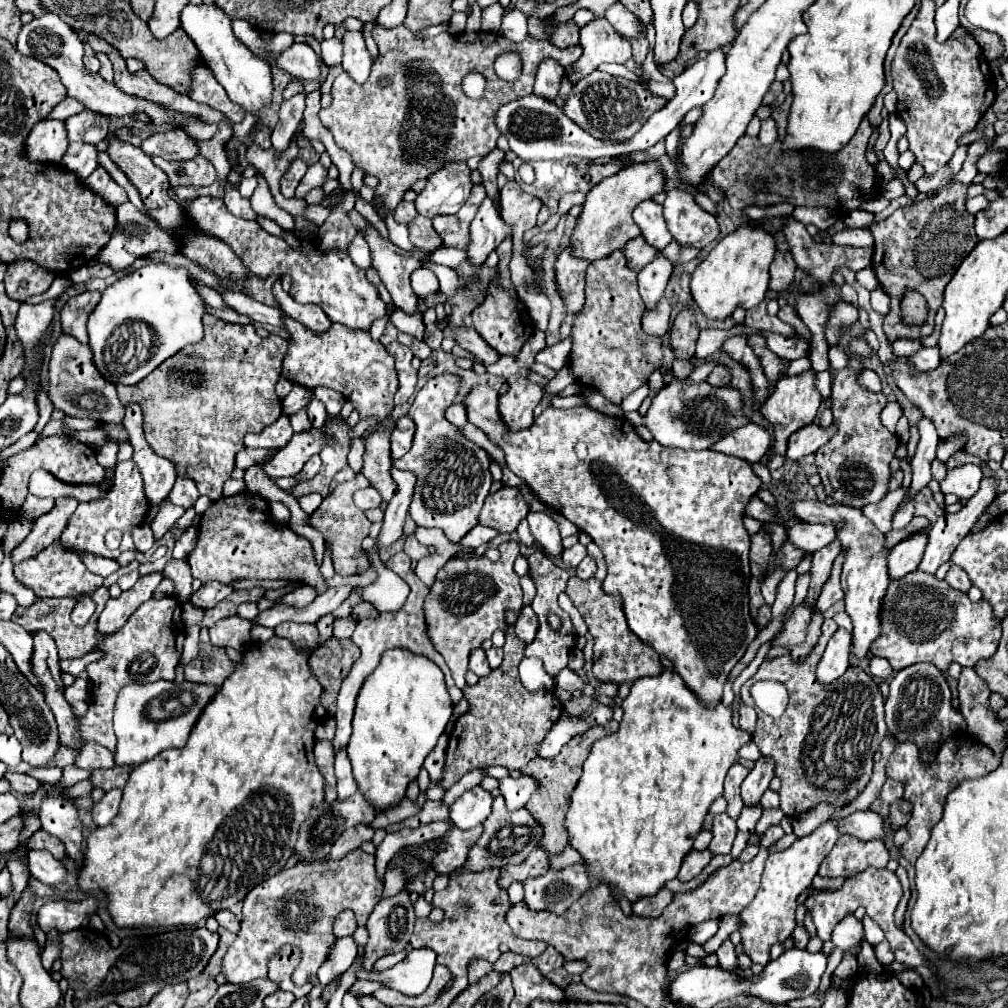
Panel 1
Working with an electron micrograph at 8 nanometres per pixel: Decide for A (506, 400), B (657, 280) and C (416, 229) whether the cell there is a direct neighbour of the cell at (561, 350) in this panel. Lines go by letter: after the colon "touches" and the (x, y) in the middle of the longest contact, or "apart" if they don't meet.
A: touches (537, 352)
B: apart
C: apart

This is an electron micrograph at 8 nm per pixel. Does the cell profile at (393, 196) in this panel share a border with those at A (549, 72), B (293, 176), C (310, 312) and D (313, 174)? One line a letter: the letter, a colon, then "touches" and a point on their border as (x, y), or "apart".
A: touches (539, 64)
B: apart
C: apart
D: apart

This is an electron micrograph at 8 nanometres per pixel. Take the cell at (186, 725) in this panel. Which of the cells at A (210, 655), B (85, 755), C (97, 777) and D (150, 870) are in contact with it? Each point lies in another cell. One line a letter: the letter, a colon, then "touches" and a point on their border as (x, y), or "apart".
A: touches (201, 683)
B: touches (113, 758)
C: touches (124, 764)
D: touches (188, 736)

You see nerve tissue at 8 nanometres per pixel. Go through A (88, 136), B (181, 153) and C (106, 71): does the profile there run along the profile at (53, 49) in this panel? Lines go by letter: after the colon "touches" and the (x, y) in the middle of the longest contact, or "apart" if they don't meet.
A: touches (96, 111)
B: touches (174, 127)
C: touches (105, 78)

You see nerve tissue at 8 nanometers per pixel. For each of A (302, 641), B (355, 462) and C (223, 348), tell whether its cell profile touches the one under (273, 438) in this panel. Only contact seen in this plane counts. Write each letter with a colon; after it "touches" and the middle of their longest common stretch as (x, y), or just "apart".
A: apart
B: apart
C: touches (259, 431)

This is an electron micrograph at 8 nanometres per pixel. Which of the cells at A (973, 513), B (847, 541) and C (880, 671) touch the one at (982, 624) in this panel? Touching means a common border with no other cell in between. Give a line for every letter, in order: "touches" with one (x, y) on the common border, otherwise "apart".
A: touches (926, 572)
B: touches (879, 618)
C: touches (885, 658)

